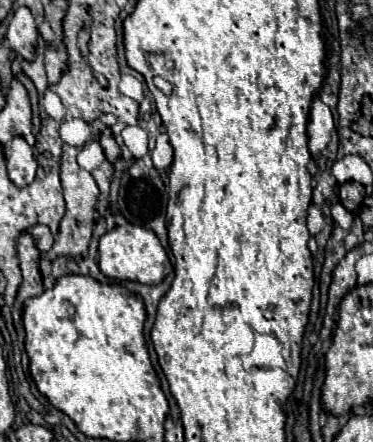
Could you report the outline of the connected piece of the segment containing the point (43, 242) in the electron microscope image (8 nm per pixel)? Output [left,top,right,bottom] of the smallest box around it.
[29,224,53,254]

